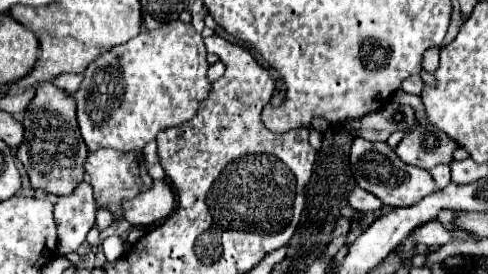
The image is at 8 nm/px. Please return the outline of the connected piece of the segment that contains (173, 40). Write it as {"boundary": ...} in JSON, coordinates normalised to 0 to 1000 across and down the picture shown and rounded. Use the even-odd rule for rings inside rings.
{"boundary":[[[369,69],[316,113],[291,113],[262,157],[234,172],[234,186],[225,179],[205,201],[193,230],[180,237],[164,325],[152,339],[160,376],[160,456],[180,551],[197,551],[205,536],[230,536],[242,551],[291,551],[295,529],[311,515],[332,471],[393,434],[402,420],[406,376],[422,361],[430,332],[422,259],[426,223],[418,142],[398,113],[389,84],[373,84]]]}

